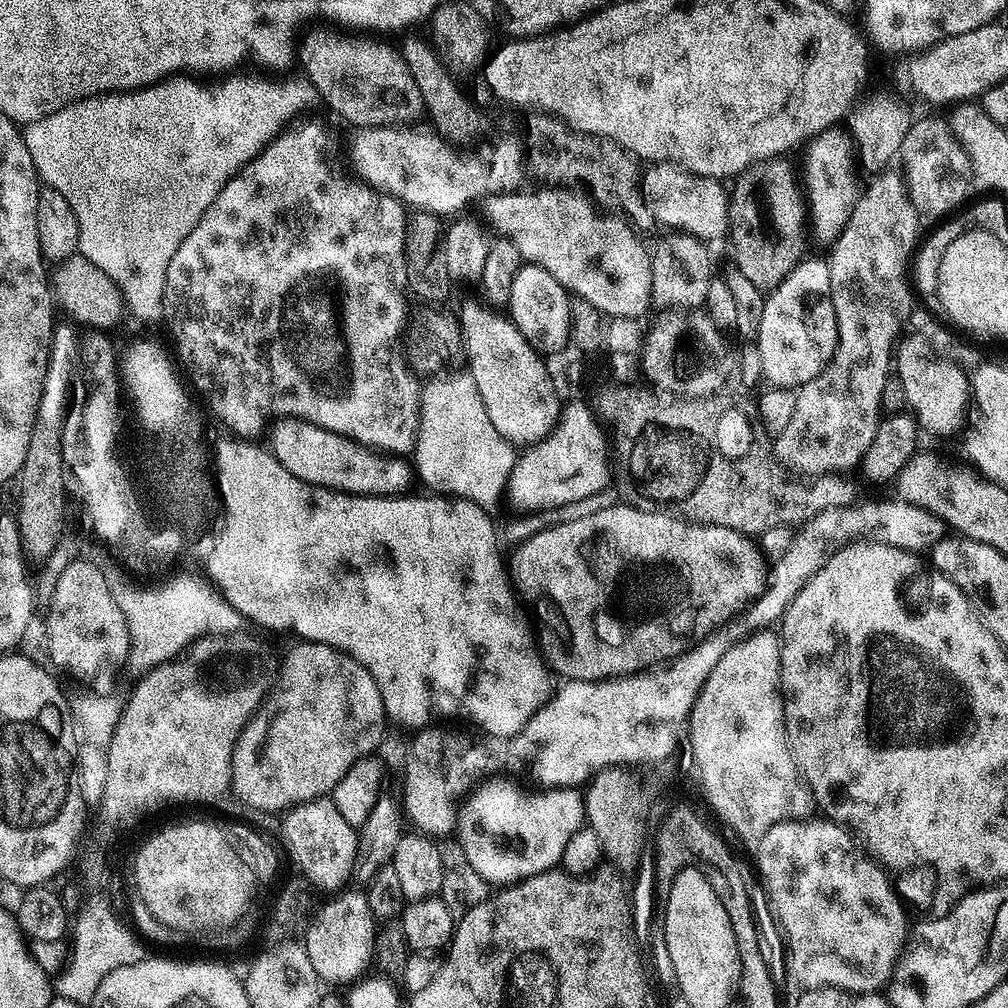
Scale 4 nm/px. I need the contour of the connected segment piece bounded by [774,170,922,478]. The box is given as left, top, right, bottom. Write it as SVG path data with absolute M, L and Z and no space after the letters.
M877 171L873 175L876 177L865 186L864 193L855 197L846 226L838 238L831 241L832 253L827 253L826 259L830 298L836 319L836 349L828 365L814 379L795 389L794 415L790 417L786 430L774 436L774 447L780 463L793 473L808 478L847 473L847 468L855 464L857 467L870 450L880 428L882 390L890 378L894 345L901 335L900 324L902 328L902 322L907 321L914 307L914 292L908 277L910 262L904 259L904 252L913 255L908 244L917 247L917 243L912 240L912 232L921 235L922 217L910 202L903 175L899 171L888 171Z

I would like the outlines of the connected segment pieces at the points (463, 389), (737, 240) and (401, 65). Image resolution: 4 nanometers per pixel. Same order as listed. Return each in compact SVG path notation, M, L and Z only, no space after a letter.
M453 375L439 378L421 391L420 433L416 436L415 456L414 472L428 487L425 489L449 498L468 500L483 510L491 510L500 496L502 500L505 495L508 475L512 473L517 453L506 437L494 430L494 422L490 422L490 414L486 414L486 406L482 406L482 394L478 394L478 386L474 386L474 378Z
M777 158L752 164L735 177L734 186L728 192L728 242L732 244L735 269L761 290L776 288L782 278L799 264L805 255L804 244L806 234L808 235L807 201L801 181L799 184L793 166L787 160Z
M324 32L321 36L308 36L304 45L298 48L298 64L304 67L303 75L314 86L317 97L325 100L342 119L353 124L353 129L387 128L395 125L396 108L423 109L422 94L406 62L400 57L400 49L395 43L387 44L384 38L377 38L372 34L358 34L362 36L343 36L340 32Z

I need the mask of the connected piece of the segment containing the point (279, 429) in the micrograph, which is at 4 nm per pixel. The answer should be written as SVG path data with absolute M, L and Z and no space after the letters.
M292 416L276 418L271 421L266 447L273 458L294 478L307 484L330 488L333 492L351 492L353 496L390 496L403 493L404 488L414 480L411 467L402 468L392 458L373 456L362 451L357 445L345 438L336 436L307 424L305 420L295 420Z

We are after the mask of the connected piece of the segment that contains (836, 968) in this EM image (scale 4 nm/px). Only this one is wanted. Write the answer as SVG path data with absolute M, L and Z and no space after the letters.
M805 818L802 820L787 820L781 824L770 826L766 834L761 838L760 843L755 845L756 868L760 871L760 880L764 883L764 892L768 895L768 904L772 907L775 923L778 925L784 946L786 949L786 968L792 971L792 976L801 985L801 989L810 988L837 988L842 992L853 994L876 994L881 991L880 987L886 985L893 979L897 971L898 961L905 951L910 940L910 924L908 928L908 916L906 904L900 899L897 885L894 883L887 871L857 841L853 833L842 824L835 824L827 818Z

